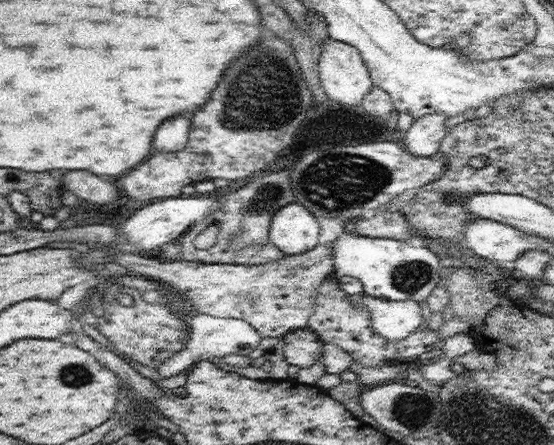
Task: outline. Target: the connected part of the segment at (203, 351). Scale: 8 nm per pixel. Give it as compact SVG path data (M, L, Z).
M193 313L189 316L190 334L185 347L179 350L177 355L169 357L166 362L155 369L161 375L161 379L179 375L182 371L189 369L198 361L213 359L226 355L249 355L255 347L261 343L262 335L244 319L233 319L233 317L213 317L207 313Z

